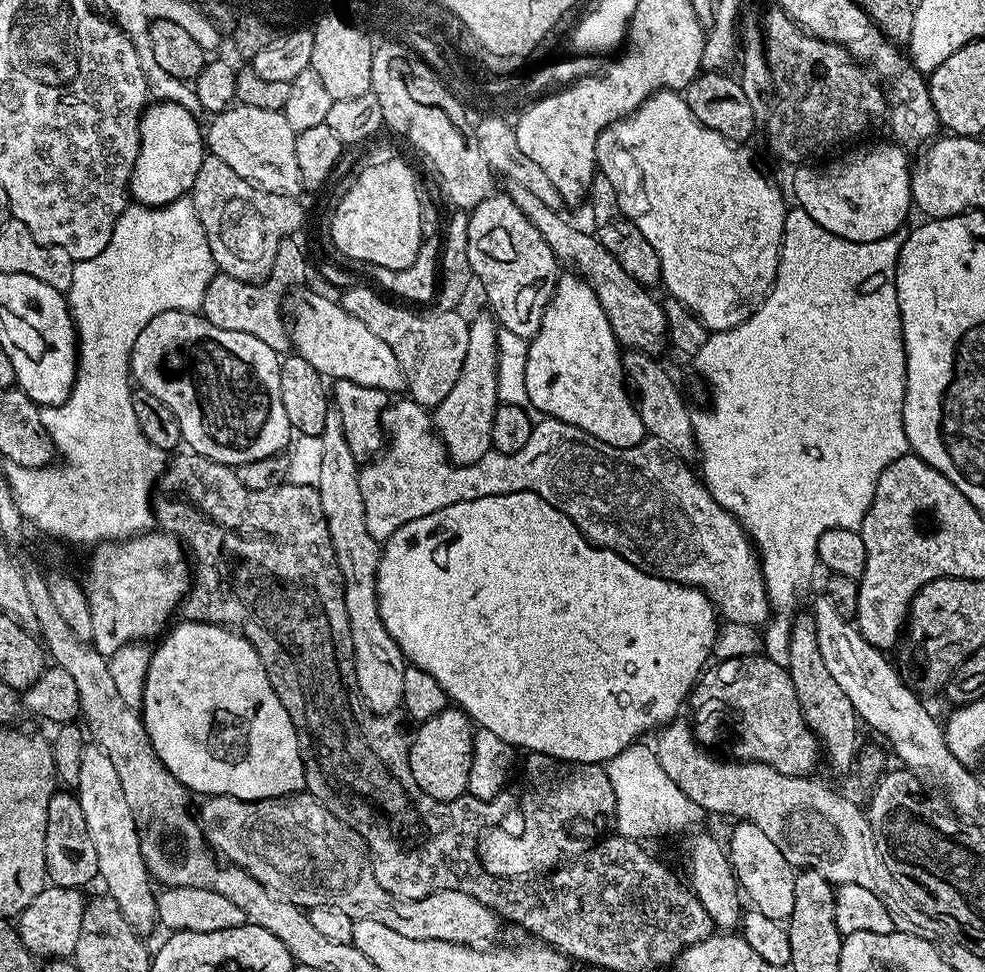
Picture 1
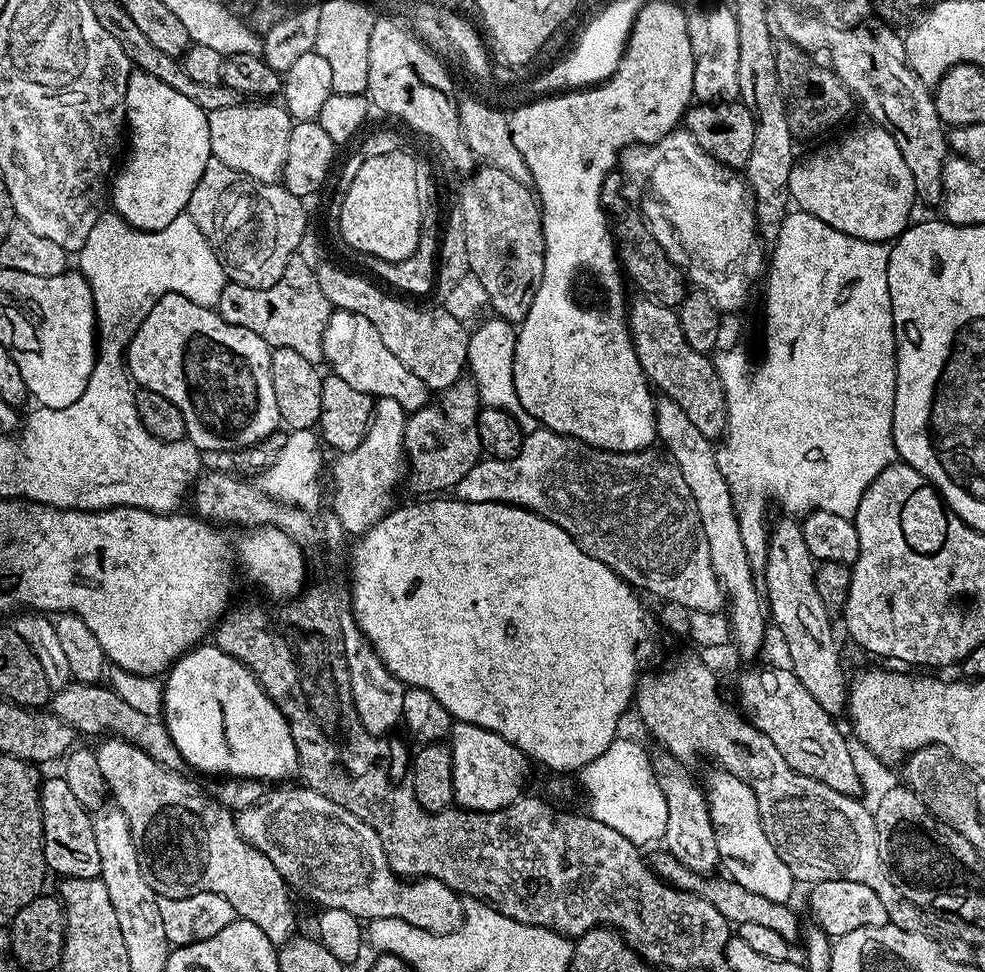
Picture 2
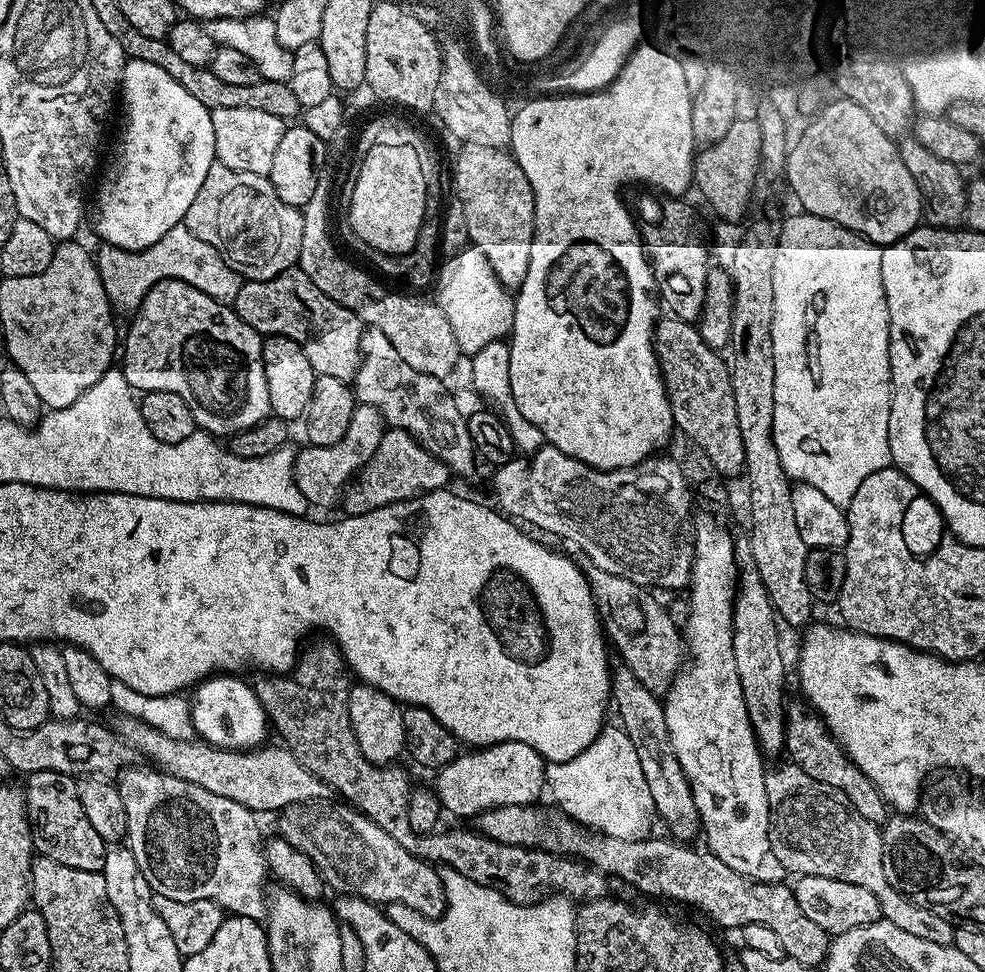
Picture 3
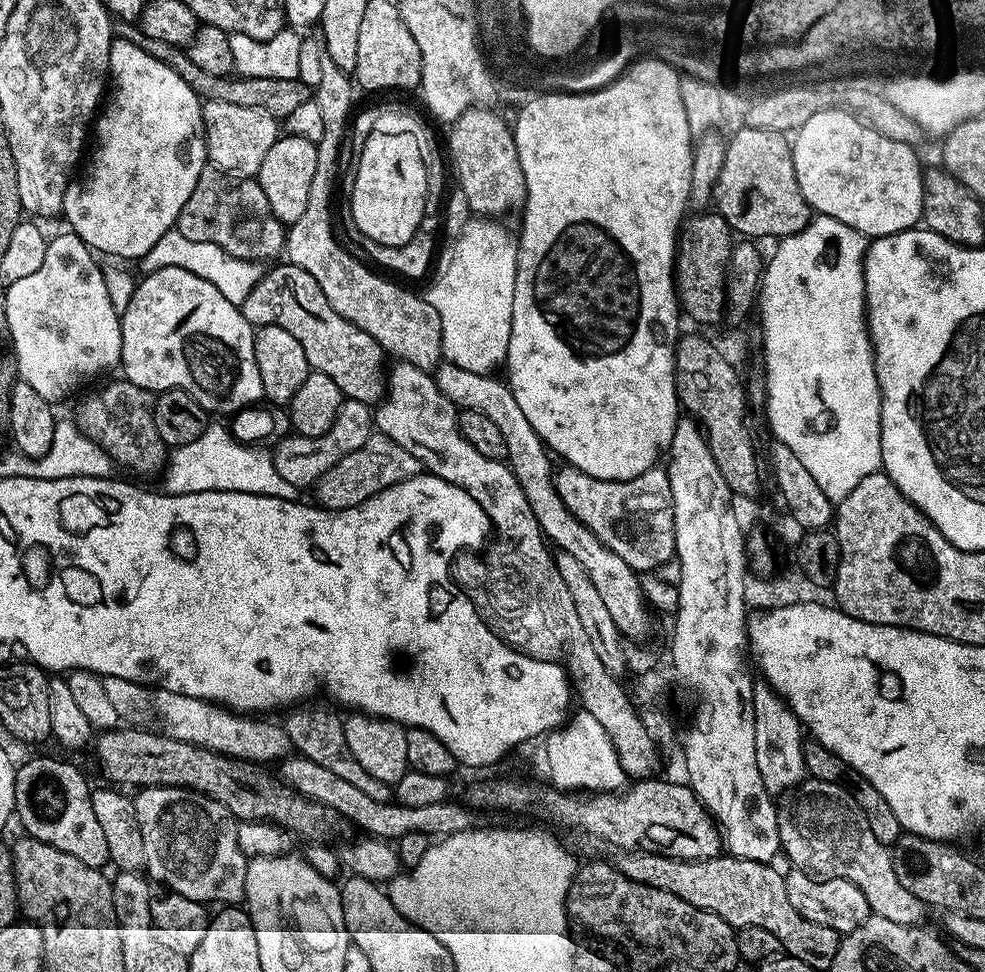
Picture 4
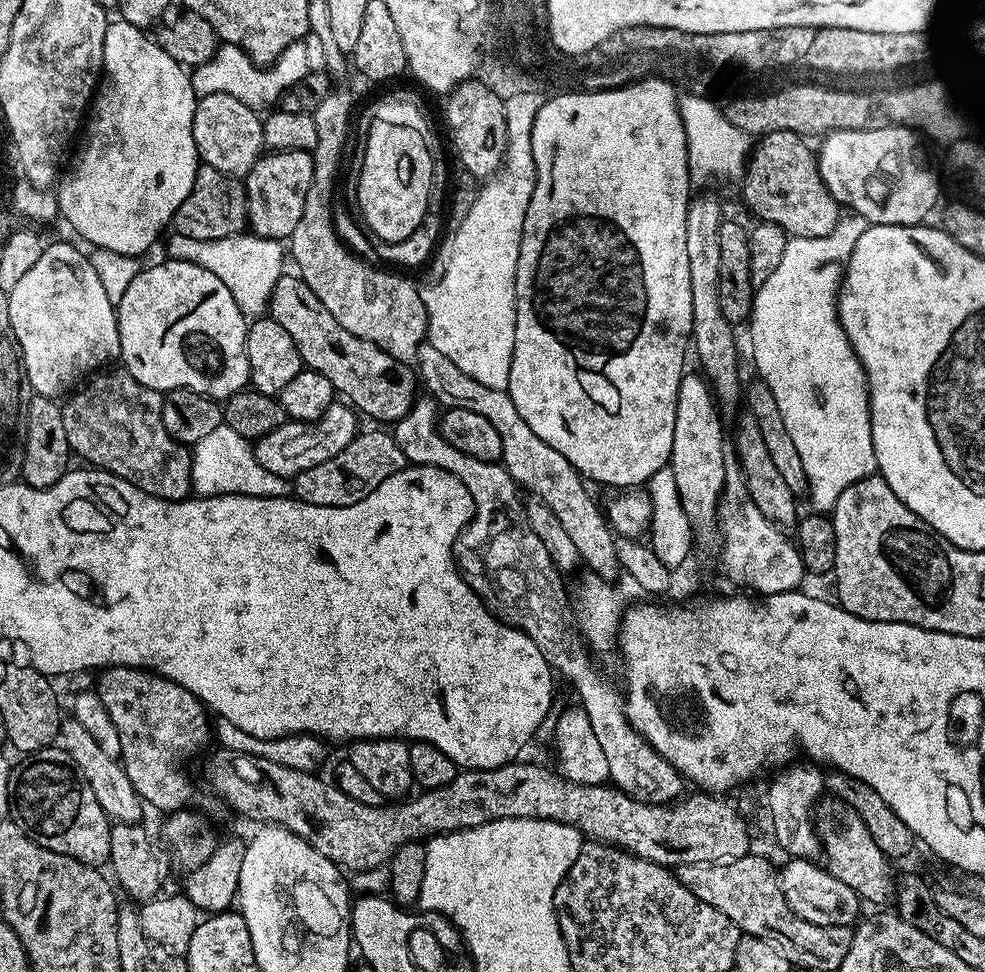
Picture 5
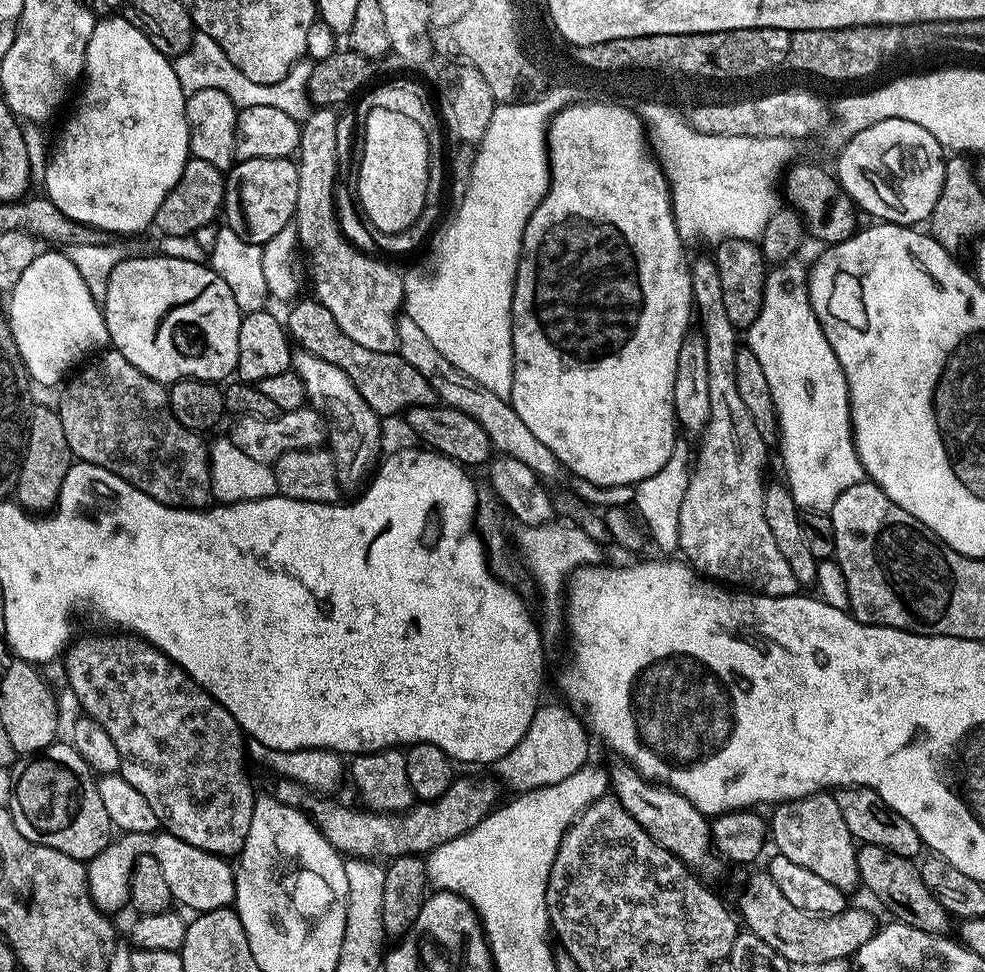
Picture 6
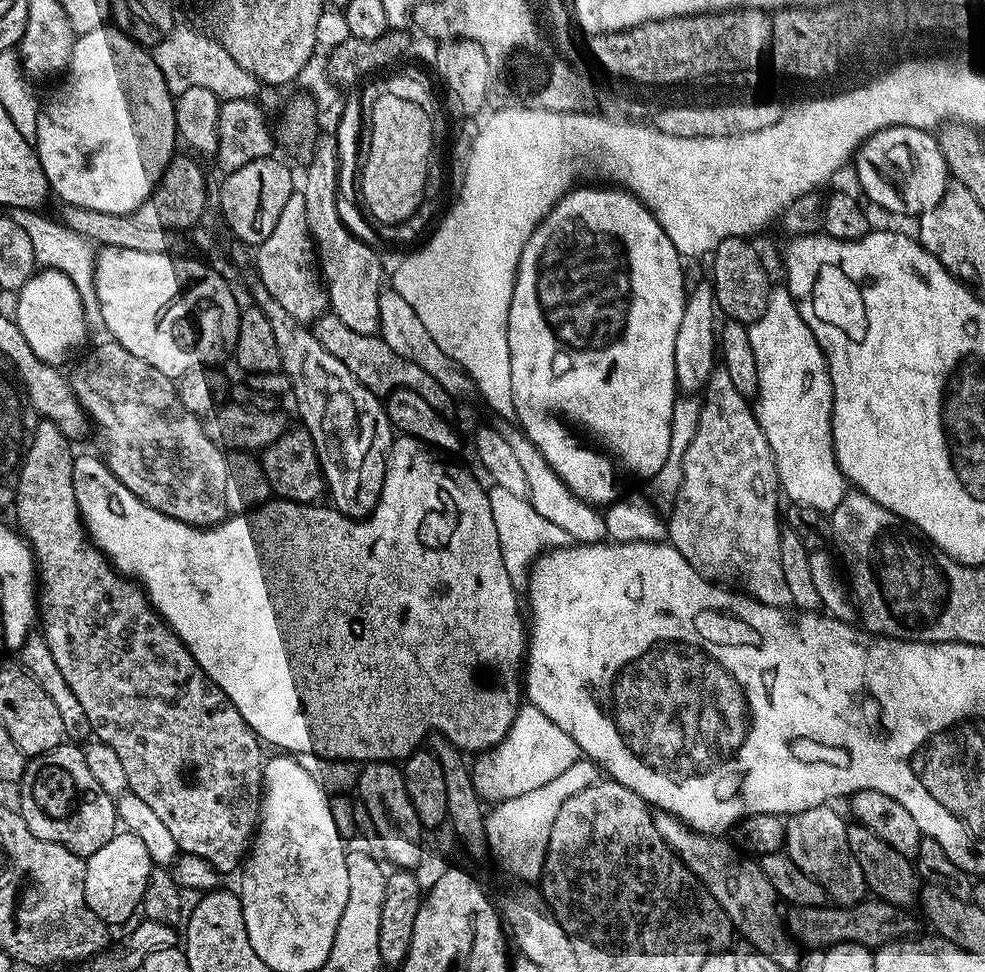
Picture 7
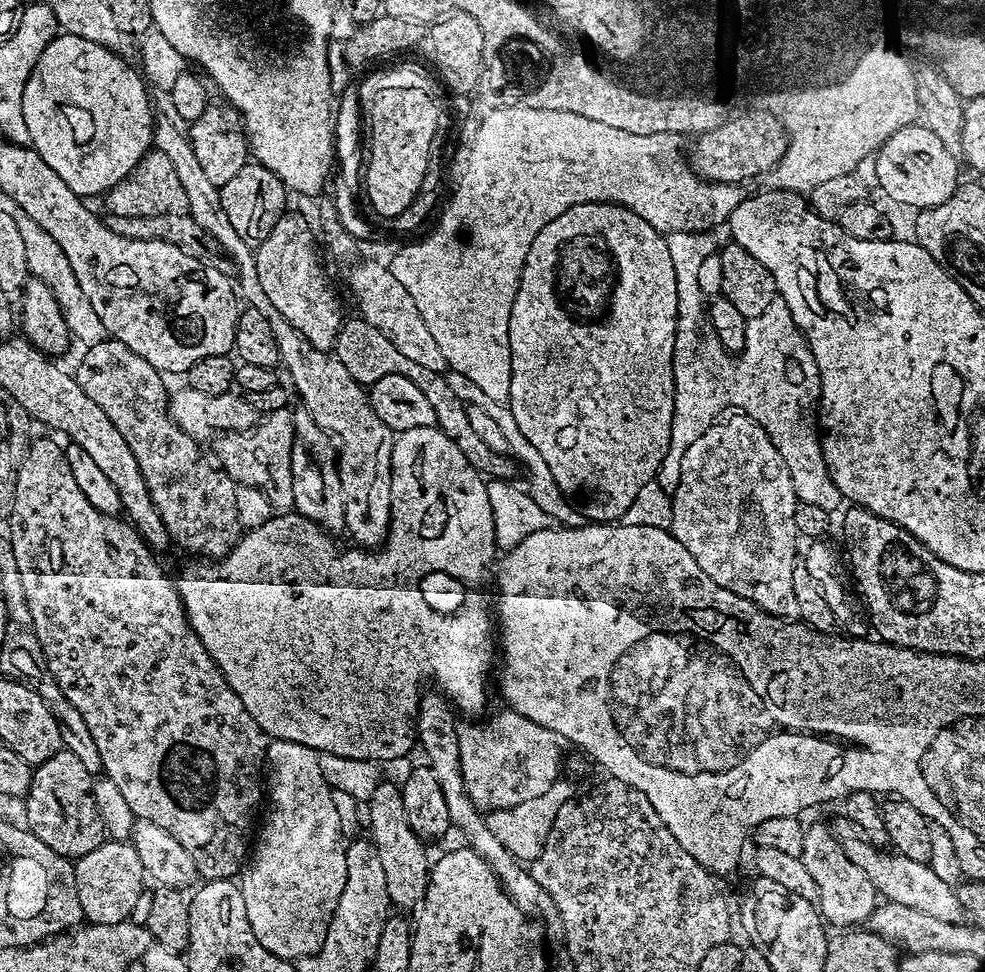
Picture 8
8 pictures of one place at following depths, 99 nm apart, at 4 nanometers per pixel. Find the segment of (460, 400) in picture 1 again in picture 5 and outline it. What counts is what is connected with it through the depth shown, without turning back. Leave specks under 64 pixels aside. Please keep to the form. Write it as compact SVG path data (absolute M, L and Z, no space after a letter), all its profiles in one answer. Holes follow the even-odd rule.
M361 431L346 446L342 454L334 454L326 462L318 462L318 466L310 466L310 470L302 470L291 481L290 488L295 499L311 504L312 506L354 506L354 502L362 502L366 494L376 492L378 486L390 478L398 470L406 467L402 450L398 446L395 435L388 432Z

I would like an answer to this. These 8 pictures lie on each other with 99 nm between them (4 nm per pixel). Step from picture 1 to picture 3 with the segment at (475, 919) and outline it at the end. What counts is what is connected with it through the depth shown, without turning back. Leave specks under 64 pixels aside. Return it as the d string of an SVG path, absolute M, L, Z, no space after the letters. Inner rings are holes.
M325 798L292 804L279 813L278 819L279 835L310 860L329 889L337 888L337 893L361 896L381 906L405 904L433 918L444 912L440 872L427 860L410 854L410 850L390 838L382 826L347 803Z

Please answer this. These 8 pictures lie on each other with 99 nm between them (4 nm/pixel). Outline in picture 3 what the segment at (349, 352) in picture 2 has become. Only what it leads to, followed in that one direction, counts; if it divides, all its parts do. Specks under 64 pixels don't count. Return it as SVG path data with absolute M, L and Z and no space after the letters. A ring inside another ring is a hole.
M365 327L360 354L360 369L354 381L357 401L377 408L388 428L409 432L427 452L447 466L449 473L470 475L476 468L478 453L470 438L465 413L460 413L455 398L448 393L447 383L402 362L390 338L377 328Z

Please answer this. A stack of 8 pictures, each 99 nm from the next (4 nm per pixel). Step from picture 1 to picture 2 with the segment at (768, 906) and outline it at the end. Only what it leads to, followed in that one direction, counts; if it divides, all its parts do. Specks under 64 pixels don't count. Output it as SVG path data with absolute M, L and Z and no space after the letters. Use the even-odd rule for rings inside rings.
M723 770L715 771L709 774L708 781L703 781L702 787L708 798L708 809L714 826L714 842L718 842L720 864L725 868L723 871L734 882L738 882L738 886L746 886L746 890L762 894L762 898L770 898L770 902L788 904L794 887L790 866L786 866L786 862L778 858L770 838L766 838L754 790L750 790L750 786L734 774Z

